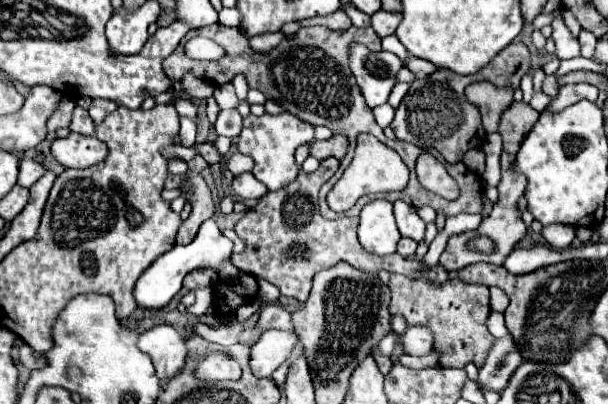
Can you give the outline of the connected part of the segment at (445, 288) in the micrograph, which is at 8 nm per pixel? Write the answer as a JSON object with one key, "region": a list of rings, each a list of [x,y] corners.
{"region":[[[391,273],[389,279],[389,291],[391,291],[391,303],[389,303],[389,313],[391,315],[403,315],[407,319],[409,325],[425,325],[433,331],[435,335],[435,343],[433,349],[439,353],[439,367],[465,367],[467,363],[475,363],[477,367],[483,367],[489,349],[493,347],[495,337],[487,331],[487,317],[491,313],[489,309],[489,287],[485,285],[477,285],[477,283],[463,283],[459,279],[451,279],[439,287],[435,287],[429,281],[413,281],[407,279],[405,275],[399,273]]]}

